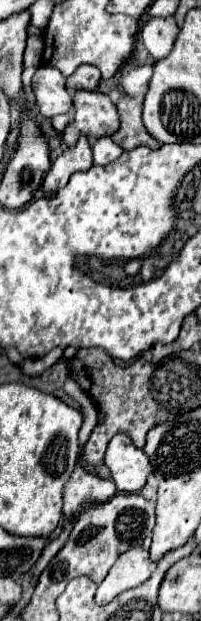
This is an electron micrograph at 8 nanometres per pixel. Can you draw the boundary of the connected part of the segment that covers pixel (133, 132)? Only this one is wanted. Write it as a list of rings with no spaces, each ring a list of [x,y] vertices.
[[[124,95],[118,101],[118,115],[120,115],[120,129],[112,135],[112,141],[118,143],[124,151],[136,149],[146,145],[150,149],[158,149],[160,143],[146,131],[142,123],[142,97],[128,97]]]

